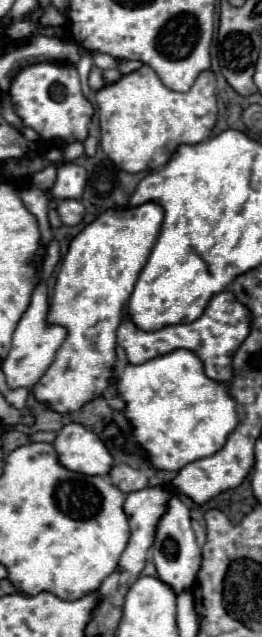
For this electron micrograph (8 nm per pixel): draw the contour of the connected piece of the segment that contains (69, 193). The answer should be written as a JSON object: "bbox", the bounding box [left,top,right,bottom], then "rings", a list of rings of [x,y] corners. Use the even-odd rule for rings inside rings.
{"bbox":[51,164,87,200],"rings":[[[63,164],[57,170],[57,180],[55,186],[51,188],[51,194],[59,200],[65,198],[81,198],[83,190],[85,190],[85,182],[87,182],[87,170],[79,164]]]}

